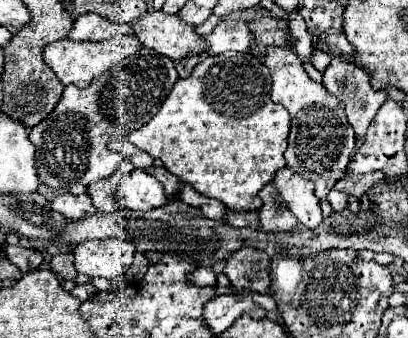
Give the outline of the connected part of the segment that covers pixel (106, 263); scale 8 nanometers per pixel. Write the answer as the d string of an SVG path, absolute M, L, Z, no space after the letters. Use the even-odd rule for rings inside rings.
M89 239L73 249L75 267L79 273L93 277L115 279L125 273L135 255L133 243L125 239Z

